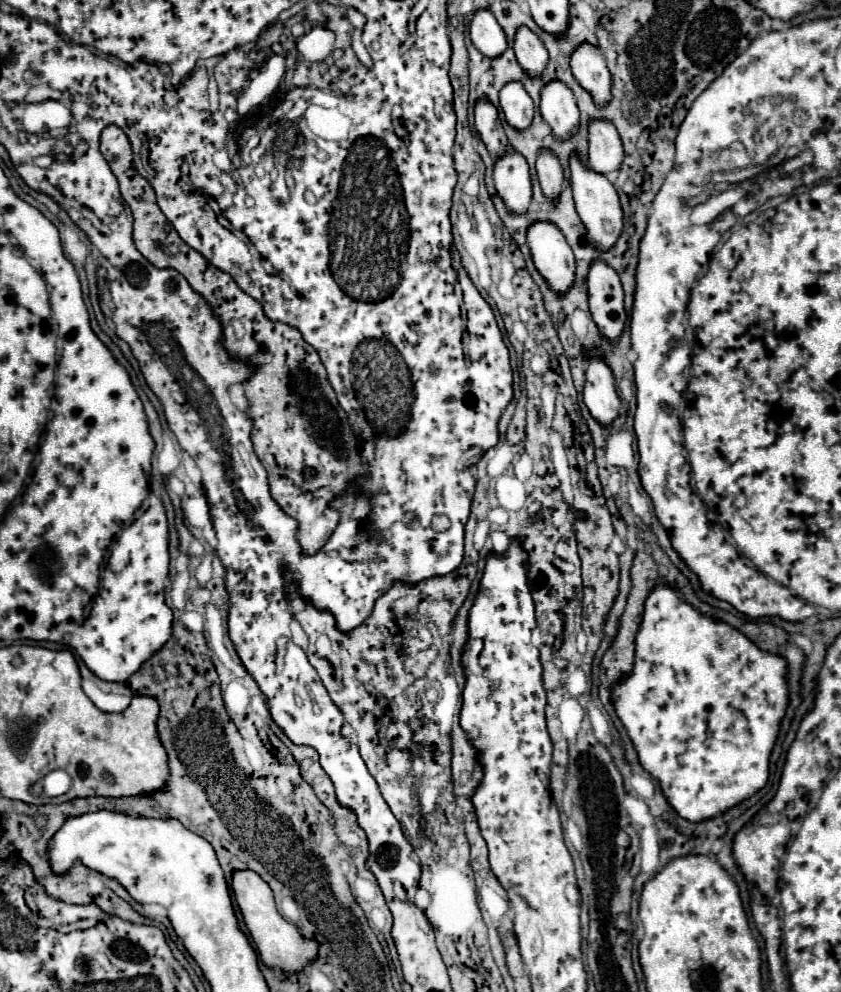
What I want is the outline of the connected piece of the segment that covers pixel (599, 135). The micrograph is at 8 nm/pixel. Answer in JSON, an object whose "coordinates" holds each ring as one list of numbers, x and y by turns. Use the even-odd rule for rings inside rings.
{"coordinates":[[593,120,589,126,589,168,607,174,619,170,623,146,617,128,609,120]]}

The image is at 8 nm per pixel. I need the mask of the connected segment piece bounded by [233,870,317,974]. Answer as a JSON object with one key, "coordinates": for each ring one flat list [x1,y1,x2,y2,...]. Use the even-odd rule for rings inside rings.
{"coordinates":[[251,870,235,872,233,874,233,892,235,892,235,900,243,912,249,934,255,940,259,956,265,966,279,970,281,974,293,974,293,972,299,972,309,960,313,960,317,956,317,942,303,938,291,922,283,920,283,916,275,908,275,900,273,900,273,892,271,892,269,884,265,884,259,874,255,874]]}

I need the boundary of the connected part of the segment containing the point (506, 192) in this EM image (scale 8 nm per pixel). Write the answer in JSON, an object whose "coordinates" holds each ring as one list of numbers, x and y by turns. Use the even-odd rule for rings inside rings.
{"coordinates":[[509,152,495,162,497,196,511,214,525,214,531,204,531,178,525,158]]}

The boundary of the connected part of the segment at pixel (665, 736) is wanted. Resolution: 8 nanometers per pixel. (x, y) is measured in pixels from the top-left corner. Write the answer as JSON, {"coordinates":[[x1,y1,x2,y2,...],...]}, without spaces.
{"coordinates":[[659,586,649,594,649,598,645,602,643,622,641,622,641,628,635,638,635,646,637,648,635,648,633,674,613,686,613,704,615,704,617,716,621,718,621,722,627,728,629,738,633,740,633,746,639,754,641,766,659,780,661,790,663,790,665,798,669,800,669,804,675,808,675,812,689,822,709,820,709,818,723,814,731,806,743,802,745,798,753,796,757,790,761,790,769,778,769,754,771,754,771,748,777,740,779,720,783,718,785,708,787,708,787,678,785,678,787,664,785,664,785,660,781,656,759,650,747,636,743,636,739,630,731,628,729,624,701,616,693,606,685,604,679,598,679,592,673,590,671,586]]}

